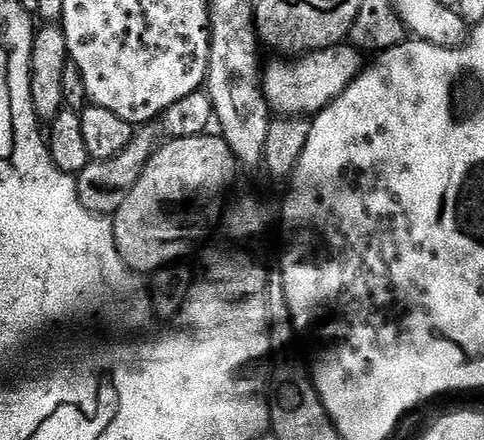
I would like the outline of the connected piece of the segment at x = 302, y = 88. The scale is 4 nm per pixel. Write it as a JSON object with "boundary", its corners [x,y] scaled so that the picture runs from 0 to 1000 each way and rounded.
{"boundary":[[[709,93],[690,107],[671,107],[659,116],[618,123],[614,130],[574,130],[558,145],[548,145],[537,170],[537,200],[541,218],[550,225],[552,241],[560,255],[574,266],[647,266],[659,252],[669,250],[694,220],[702,220],[727,193],[727,184],[738,180],[752,159],[750,118],[721,95]]]}

